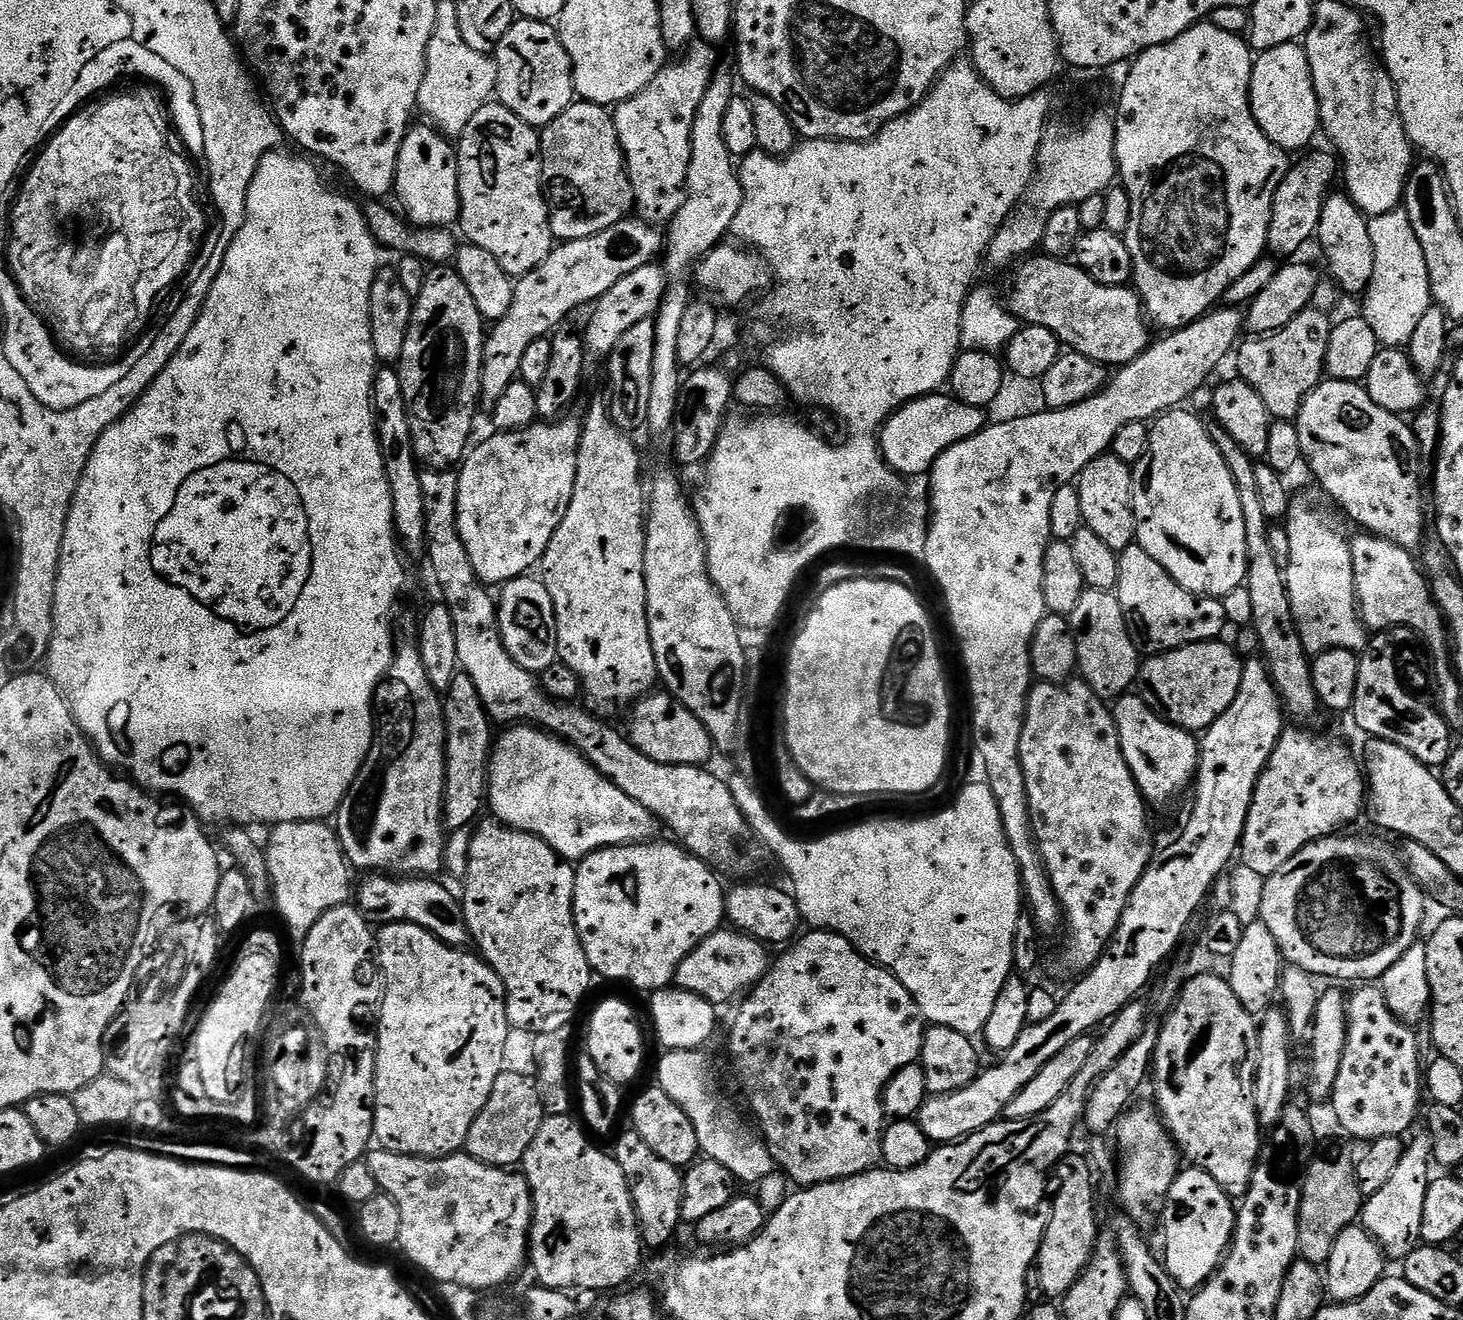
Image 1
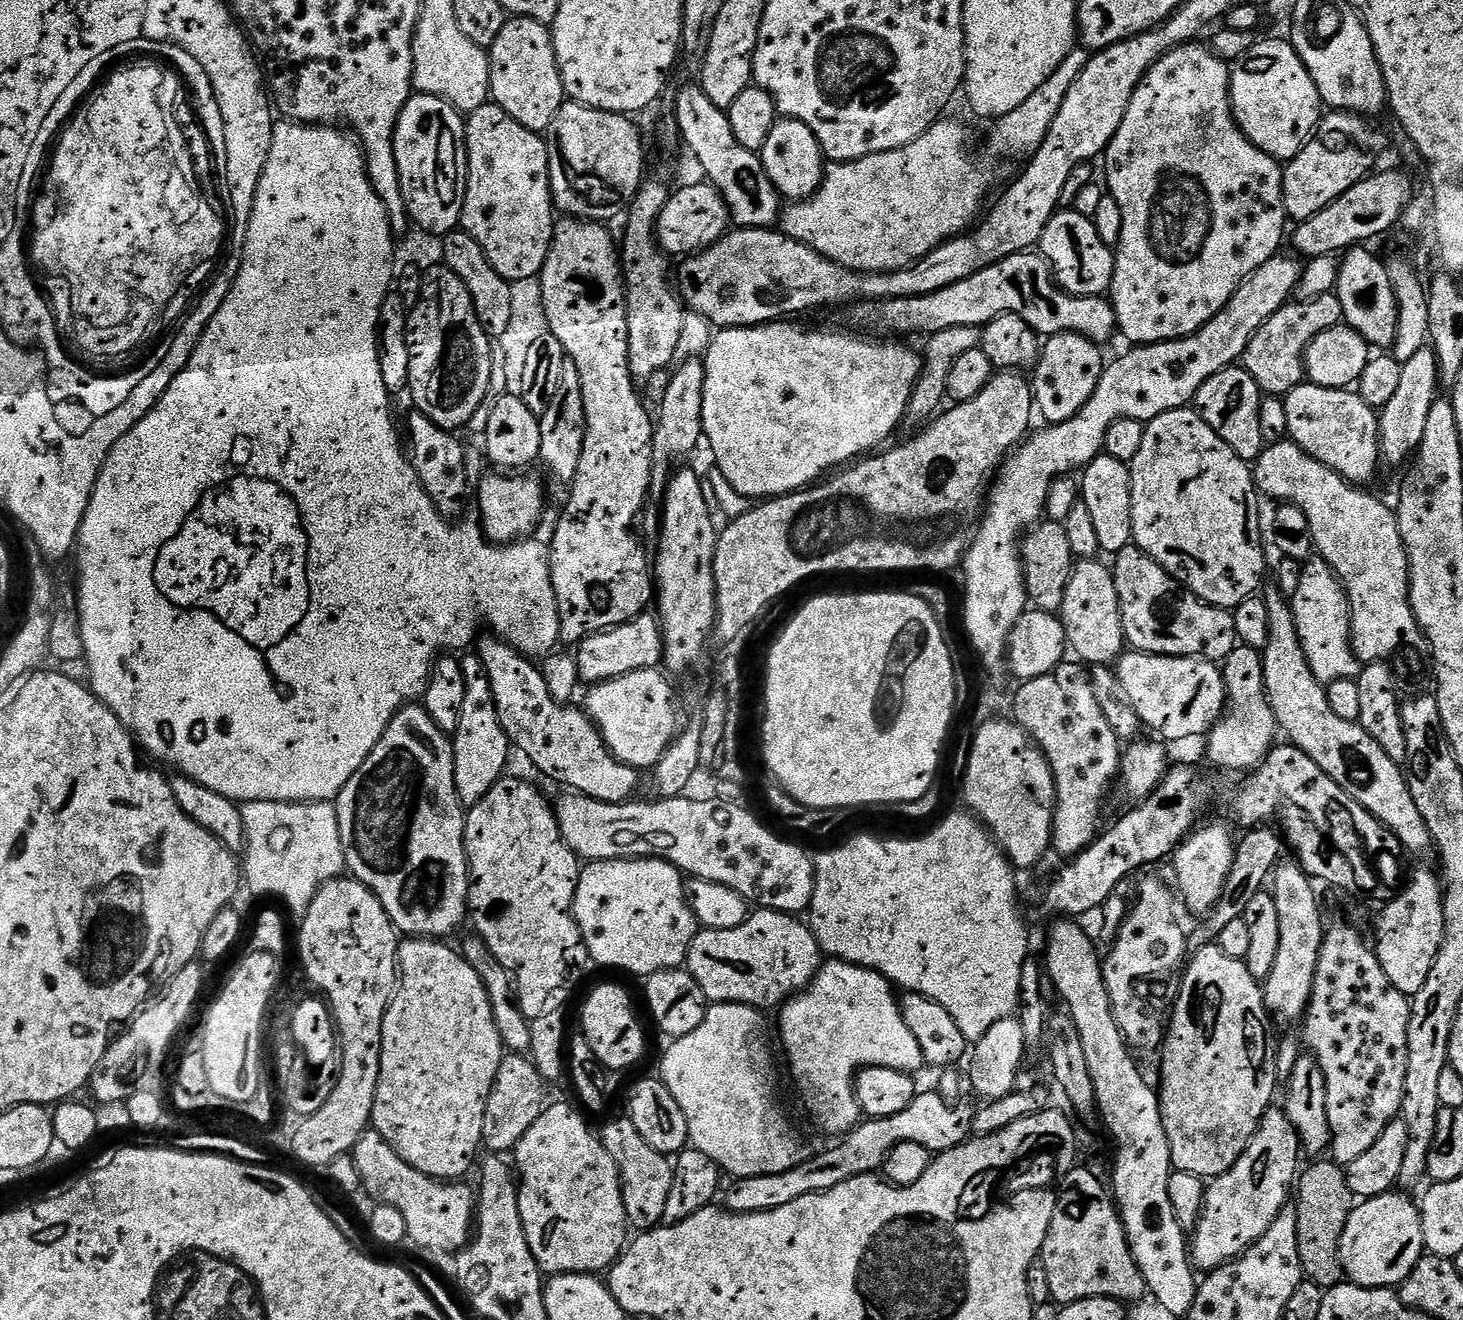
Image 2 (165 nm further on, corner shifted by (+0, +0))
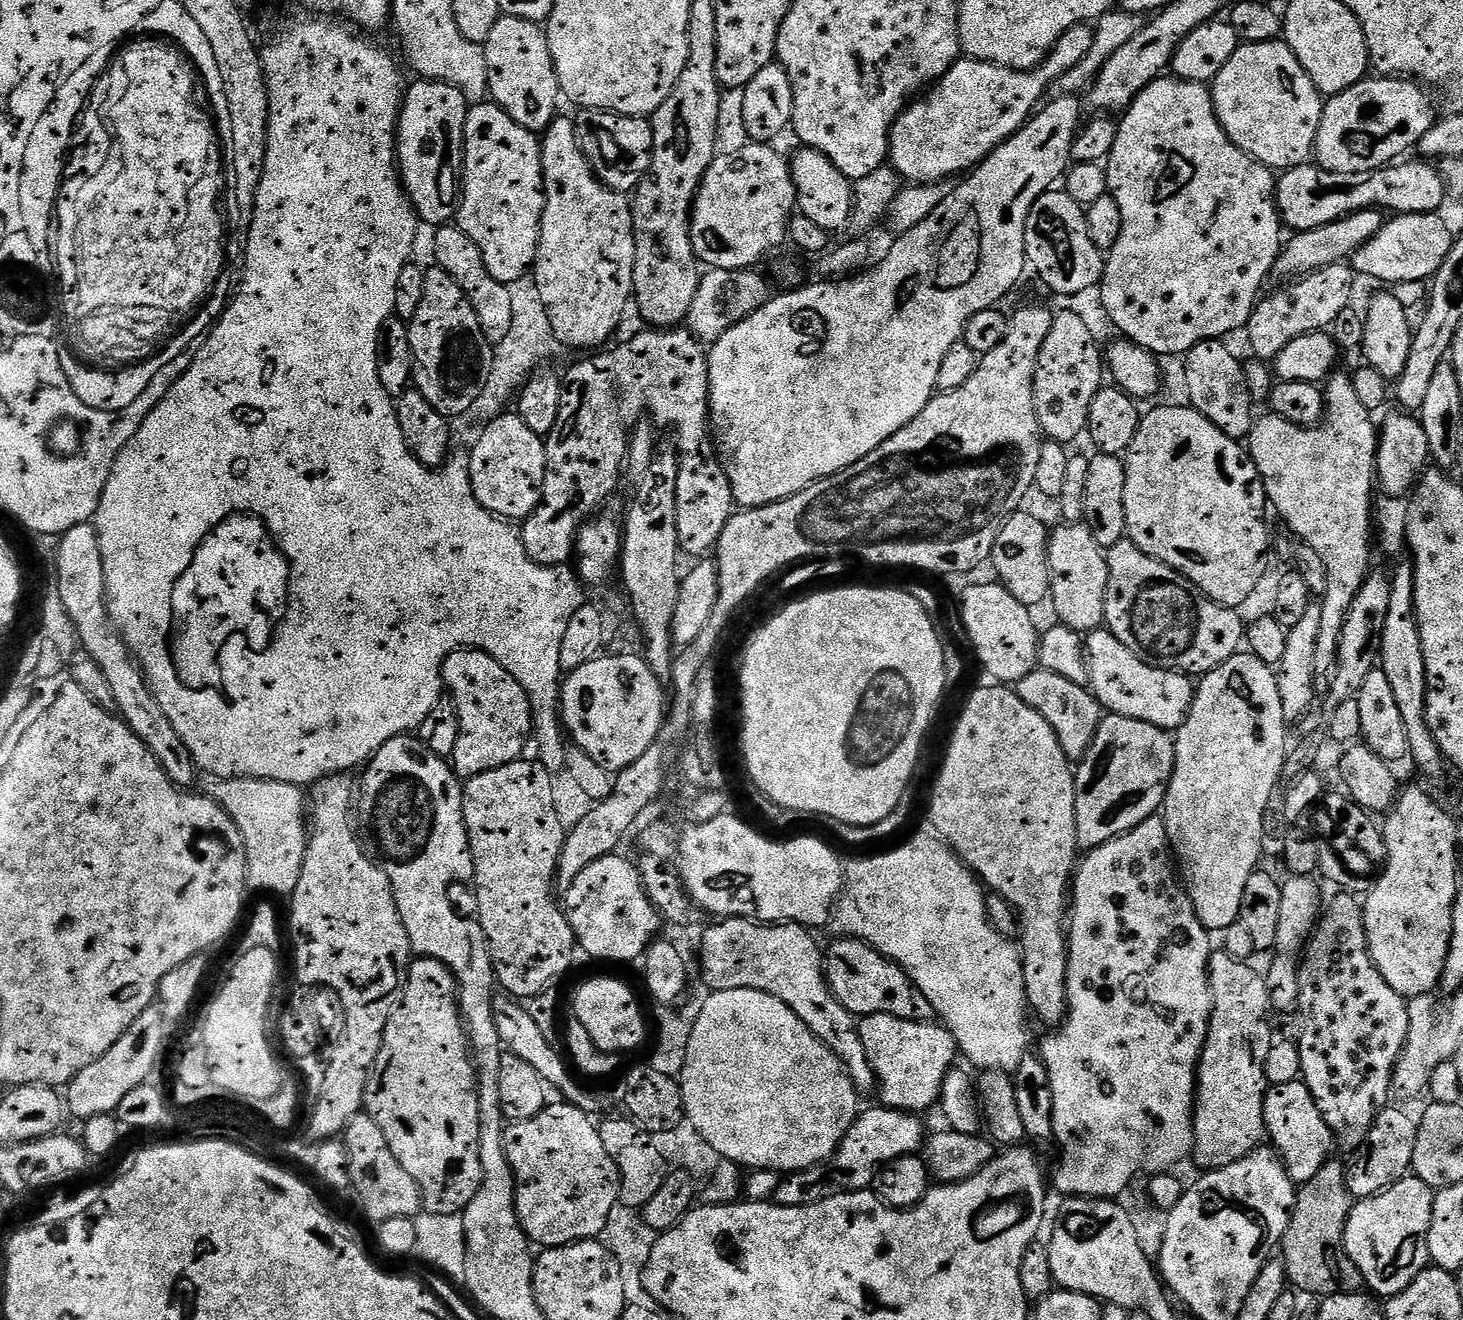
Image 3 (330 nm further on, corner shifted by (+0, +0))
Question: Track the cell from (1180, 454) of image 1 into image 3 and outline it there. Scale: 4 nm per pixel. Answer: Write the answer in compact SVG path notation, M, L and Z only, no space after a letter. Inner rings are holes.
M1191 406L1184 408L1156 408L1153 412L1145 411L1140 418L1140 428L1134 434L1134 442L1130 442L1128 451L1123 453L1122 459L1126 470L1126 536L1146 554L1162 561L1176 572L1182 573L1193 586L1203 594L1209 596L1215 604L1223 608L1239 609L1241 604L1251 600L1255 594L1255 586L1266 571L1267 560L1270 555L1268 549L1268 524L1264 521L1264 508L1269 507L1268 496L1264 492L1264 483L1254 466L1252 457L1248 455L1245 445L1238 440L1232 440L1218 426L1214 426L1201 412Z

